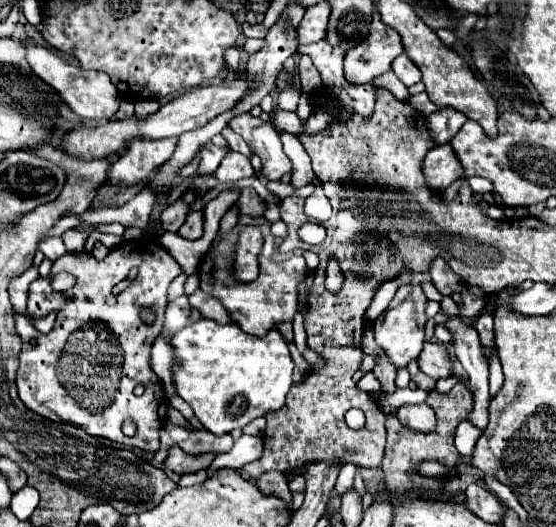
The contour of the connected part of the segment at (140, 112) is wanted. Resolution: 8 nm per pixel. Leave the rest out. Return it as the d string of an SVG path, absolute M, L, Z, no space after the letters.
M137 100L134 102L135 117L144 119L148 115L156 112L160 108L160 104L156 100Z

